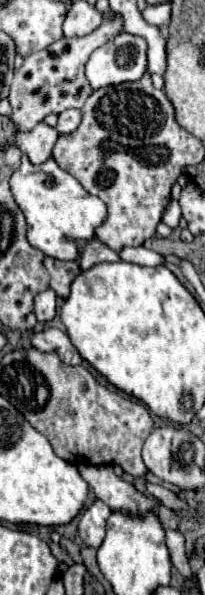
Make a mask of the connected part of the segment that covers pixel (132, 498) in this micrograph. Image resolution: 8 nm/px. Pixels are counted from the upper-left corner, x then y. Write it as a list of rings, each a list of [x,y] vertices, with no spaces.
[[[78,465],[78,471],[82,479],[86,479],[90,489],[96,493],[96,497],[112,509],[122,509],[130,513],[156,509],[156,503],[144,493],[138,493],[132,483],[118,477],[112,465]]]

